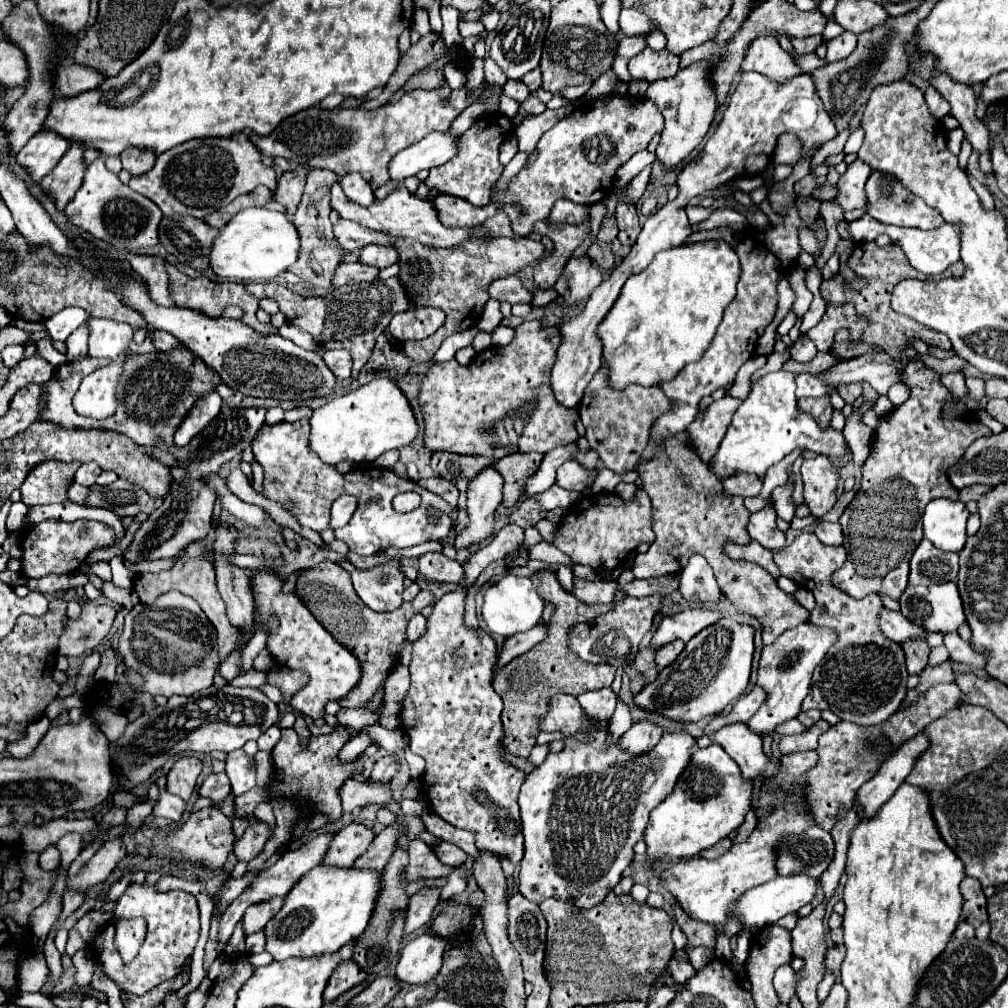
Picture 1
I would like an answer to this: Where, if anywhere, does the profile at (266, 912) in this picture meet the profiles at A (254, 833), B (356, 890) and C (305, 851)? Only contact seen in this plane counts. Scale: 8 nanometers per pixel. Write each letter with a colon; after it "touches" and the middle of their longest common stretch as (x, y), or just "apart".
A: apart
B: touches (275, 913)
C: touches (259, 903)

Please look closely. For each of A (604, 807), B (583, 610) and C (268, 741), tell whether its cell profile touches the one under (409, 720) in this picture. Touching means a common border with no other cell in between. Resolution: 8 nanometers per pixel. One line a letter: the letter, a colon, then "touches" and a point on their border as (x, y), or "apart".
A: touches (521, 820)
B: touches (502, 708)
C: apart

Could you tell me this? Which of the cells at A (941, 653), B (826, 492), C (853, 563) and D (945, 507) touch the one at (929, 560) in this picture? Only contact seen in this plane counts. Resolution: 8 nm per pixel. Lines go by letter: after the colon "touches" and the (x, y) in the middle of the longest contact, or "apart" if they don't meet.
A: apart
B: apart
C: touches (910, 560)
D: touches (937, 547)

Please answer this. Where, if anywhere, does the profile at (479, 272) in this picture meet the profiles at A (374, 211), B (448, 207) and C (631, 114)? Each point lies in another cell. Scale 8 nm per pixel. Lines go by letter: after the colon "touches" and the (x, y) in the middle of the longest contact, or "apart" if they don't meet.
A: touches (405, 237)
B: touches (486, 218)
C: touches (516, 233)

